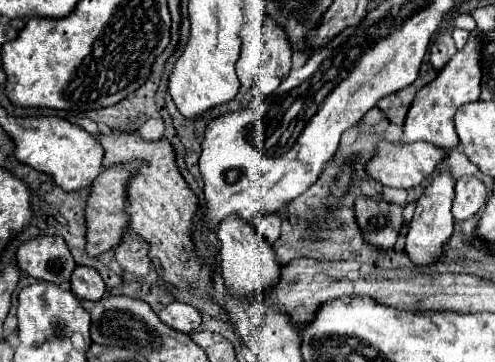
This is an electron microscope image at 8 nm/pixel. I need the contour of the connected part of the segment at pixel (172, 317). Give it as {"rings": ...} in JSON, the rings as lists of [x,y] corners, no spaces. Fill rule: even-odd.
{"rings":[[[183,302],[167,304],[157,316],[161,318],[163,324],[167,324],[169,328],[183,332],[183,334],[189,334],[193,328],[197,328],[201,324],[199,312],[193,306],[183,304]]]}

